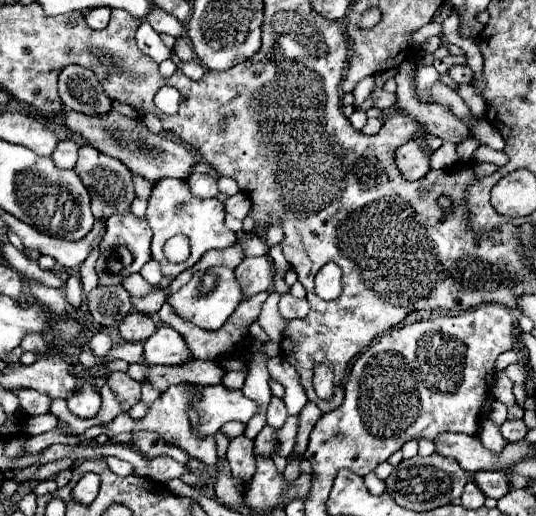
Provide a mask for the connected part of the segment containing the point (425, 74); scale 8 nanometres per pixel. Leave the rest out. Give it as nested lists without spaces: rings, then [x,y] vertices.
[[[418,64],[416,68],[416,92],[418,96],[422,96],[428,104],[440,104],[432,94],[430,94],[430,88],[434,86],[434,82],[440,80],[440,74],[436,72],[434,66],[424,66],[424,64]]]

